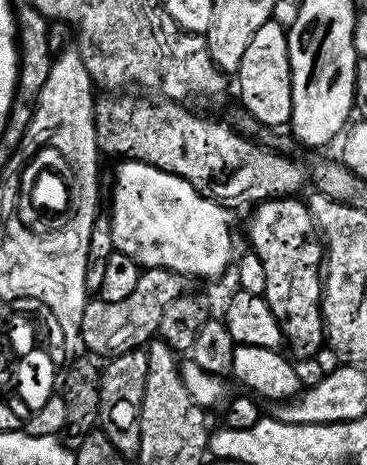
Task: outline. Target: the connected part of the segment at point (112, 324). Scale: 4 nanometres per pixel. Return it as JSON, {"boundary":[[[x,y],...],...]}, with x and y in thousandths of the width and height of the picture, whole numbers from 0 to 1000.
{"boundary":[[[414,576],[390,583],[360,641],[313,654],[294,654],[275,641],[259,643],[259,654],[256,647],[237,652],[221,729],[221,738],[234,740],[232,755],[267,770],[308,770],[406,742],[433,720],[458,658],[510,634],[507,609],[507,594],[460,576]]]}

